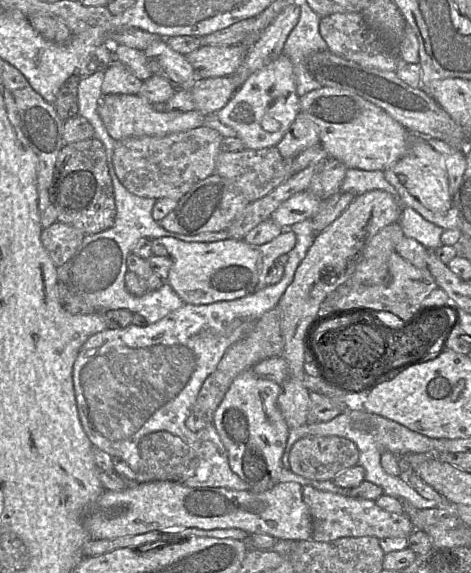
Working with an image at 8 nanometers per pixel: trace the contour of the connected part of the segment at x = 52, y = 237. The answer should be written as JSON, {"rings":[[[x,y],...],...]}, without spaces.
{"rings":[[[54,222],[41,232],[41,241],[56,267],[66,263],[76,252],[85,234],[66,223]]]}

